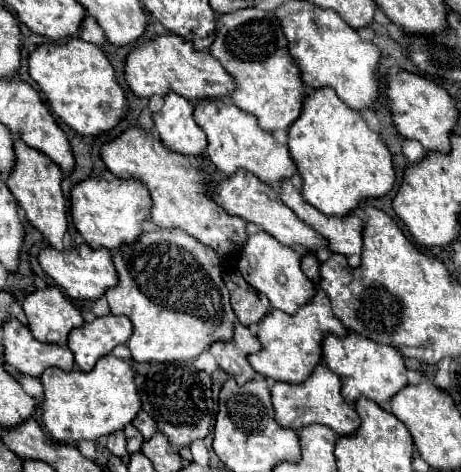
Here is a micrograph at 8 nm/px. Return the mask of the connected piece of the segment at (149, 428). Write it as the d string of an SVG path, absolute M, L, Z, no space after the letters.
M138 411L138 415L134 417L132 425L134 425L144 437L152 437L152 435L156 433L156 423L154 423L154 419L152 419L148 413L144 413L144 411Z

